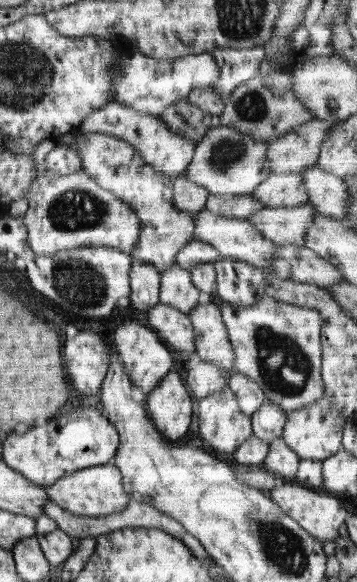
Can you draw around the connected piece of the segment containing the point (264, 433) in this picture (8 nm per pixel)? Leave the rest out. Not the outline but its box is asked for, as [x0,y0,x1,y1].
[251,401,287,443]

